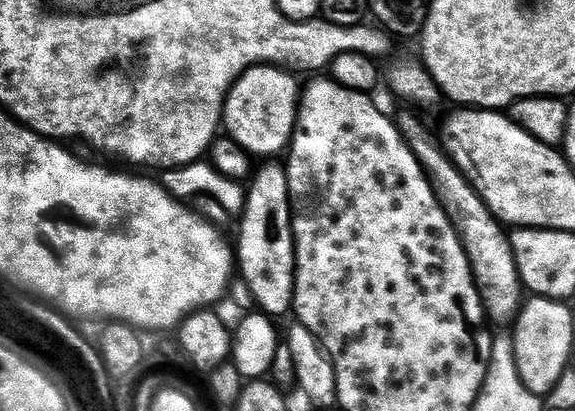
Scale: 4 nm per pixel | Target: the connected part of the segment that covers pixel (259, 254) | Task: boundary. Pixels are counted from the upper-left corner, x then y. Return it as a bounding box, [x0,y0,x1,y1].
[239,166,295,317]

